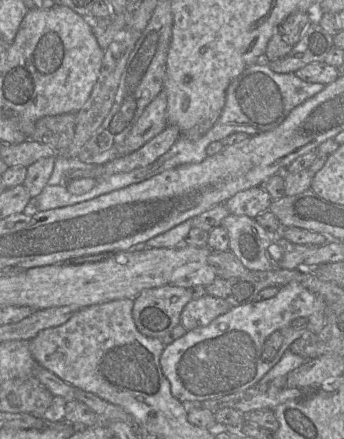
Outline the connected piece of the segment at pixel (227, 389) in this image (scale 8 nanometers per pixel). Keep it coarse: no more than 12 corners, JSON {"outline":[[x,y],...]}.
{"outline":[[298,283],[187,331],[160,357],[172,395],[256,386],[325,325]]}

